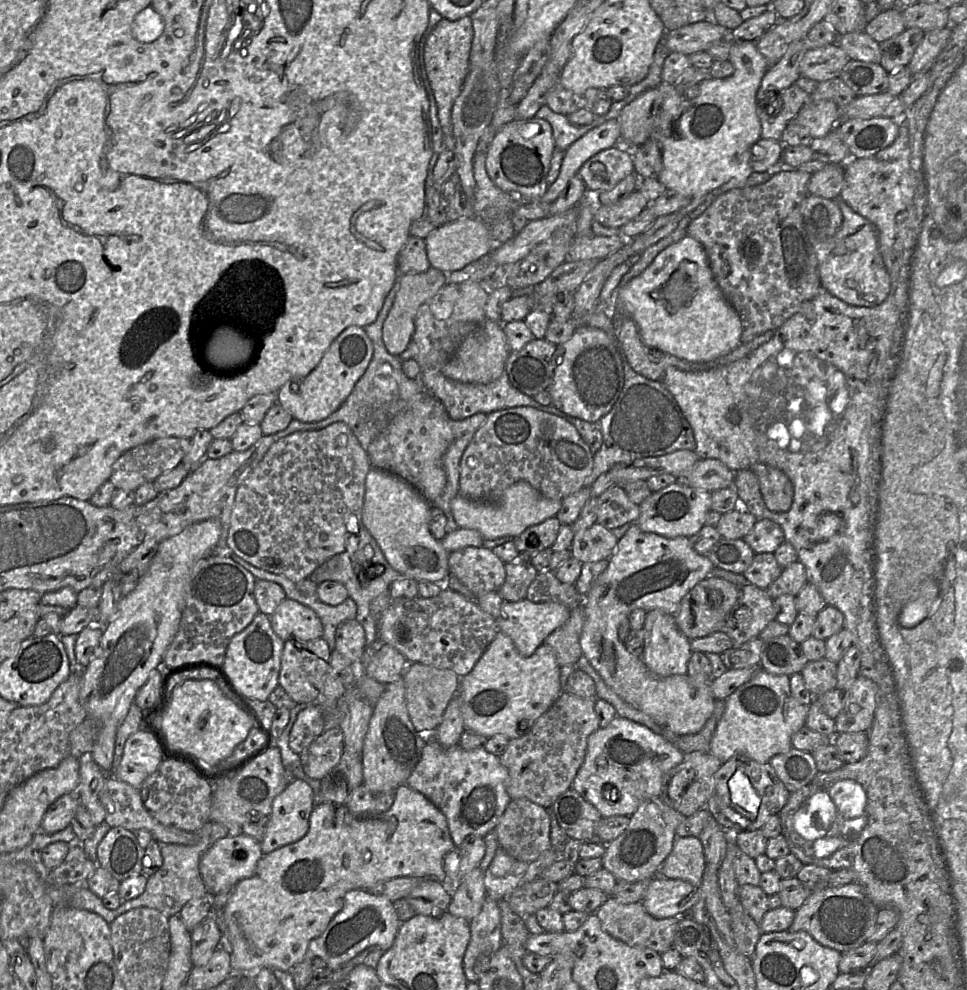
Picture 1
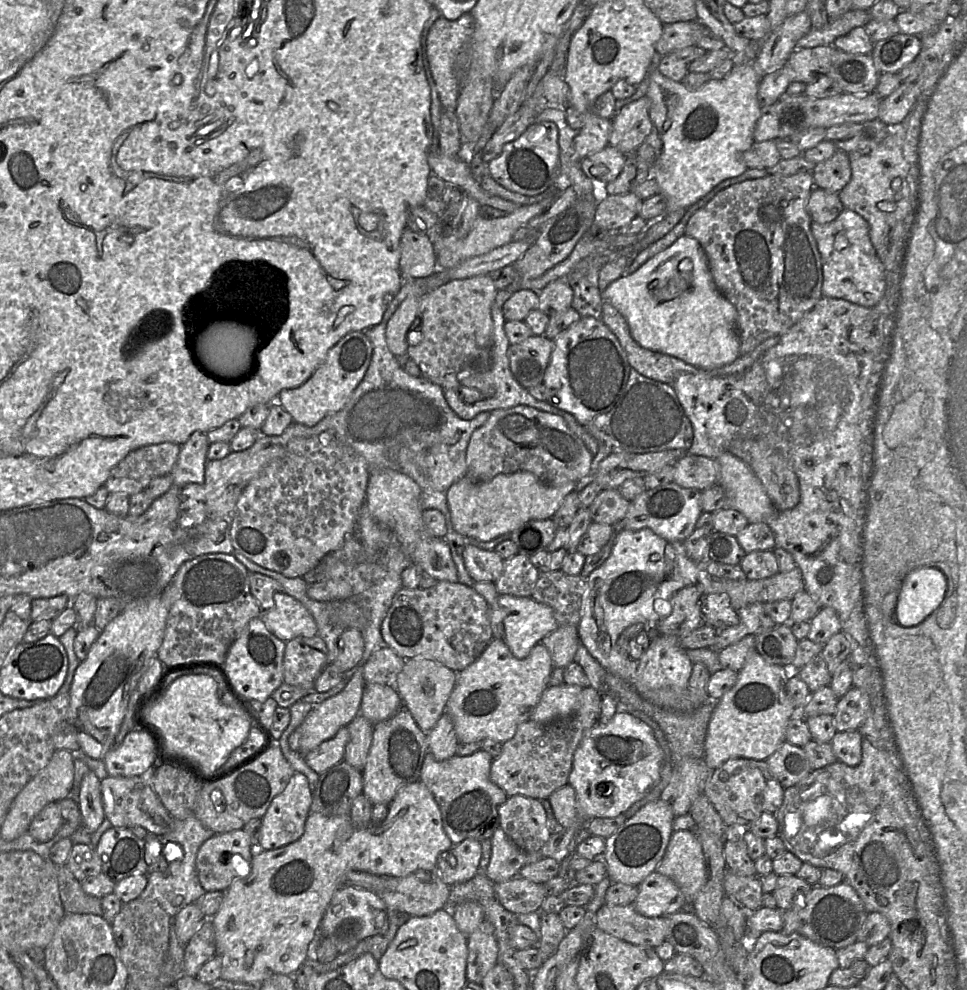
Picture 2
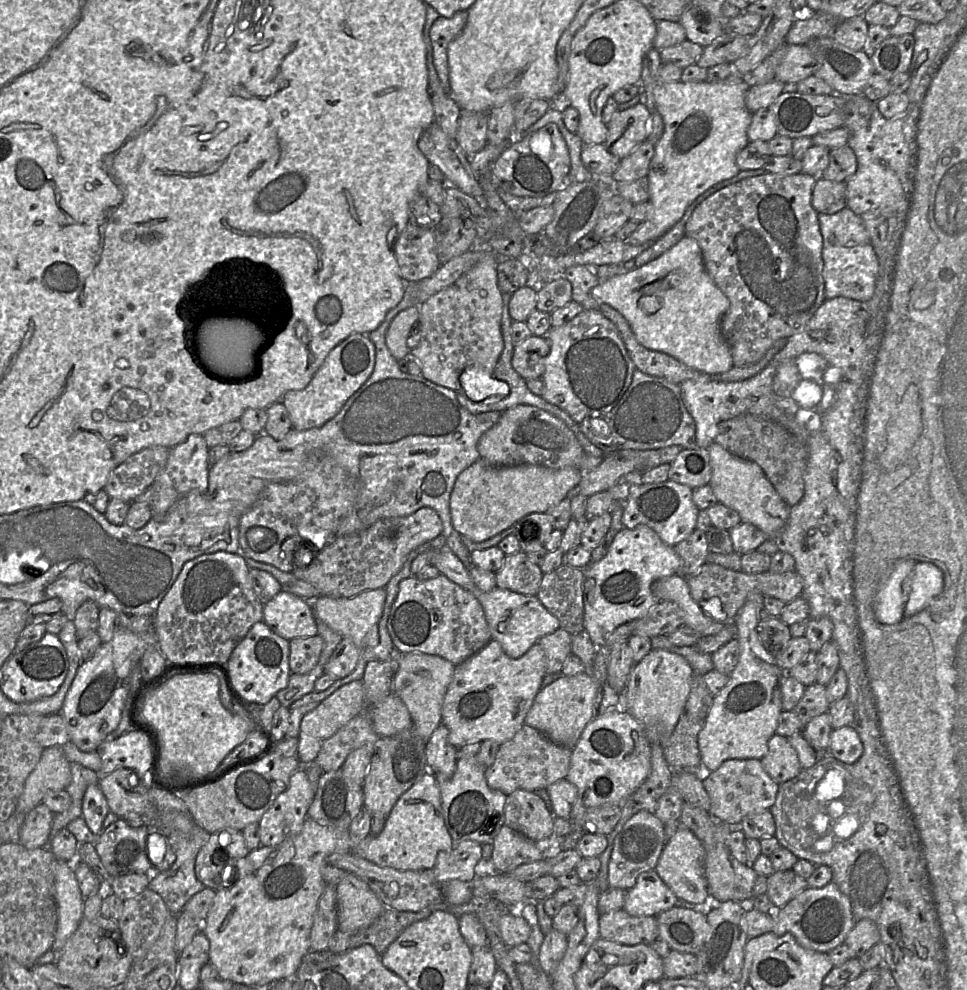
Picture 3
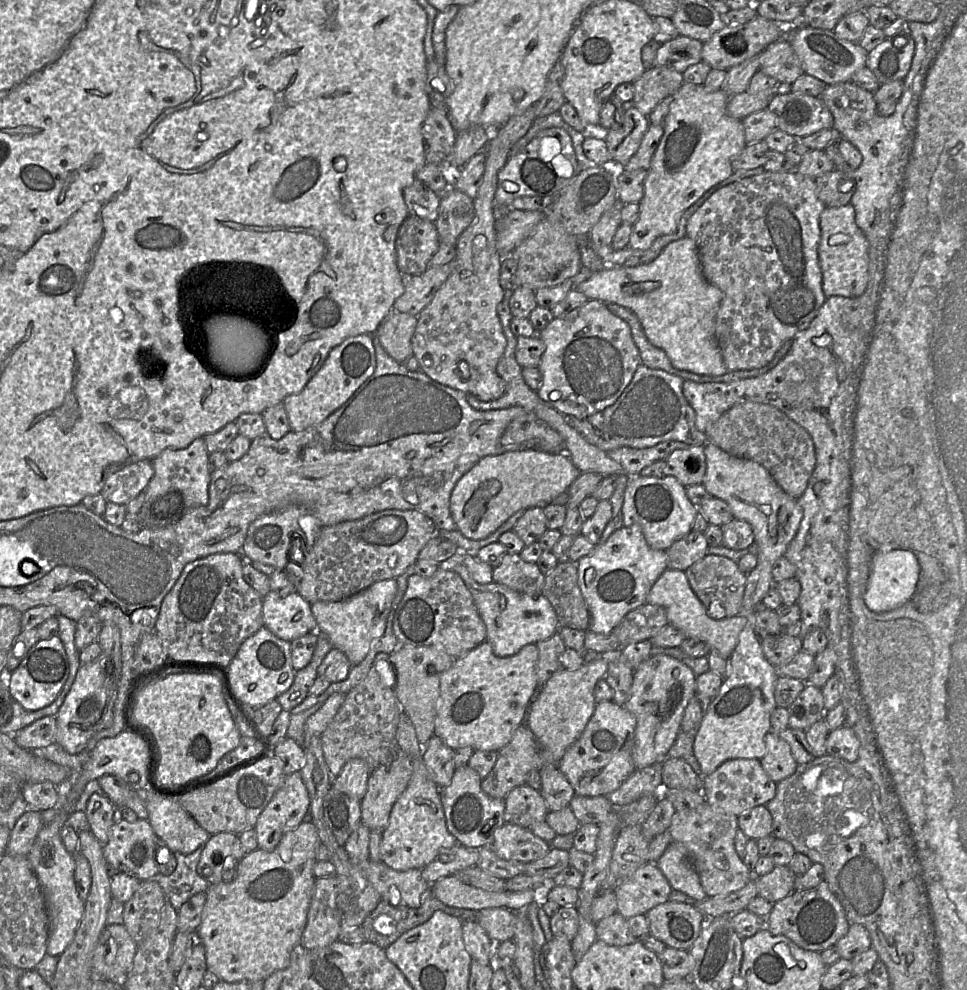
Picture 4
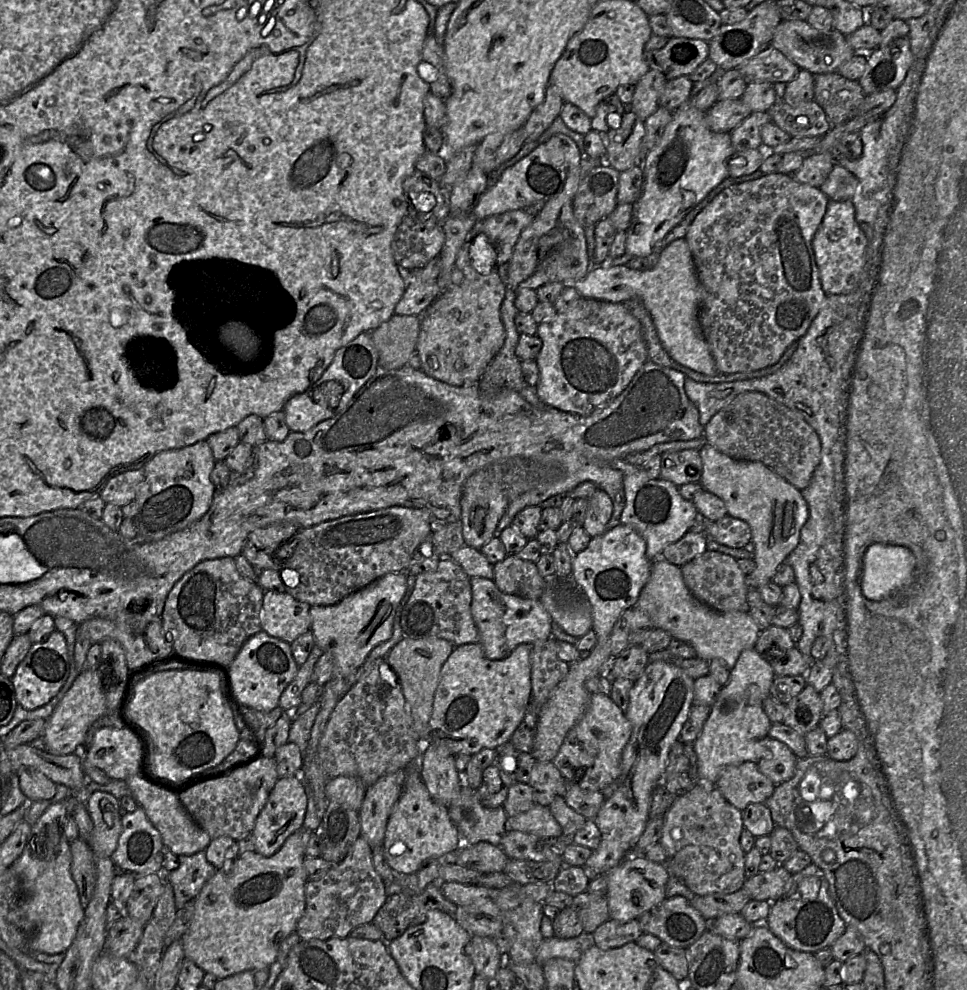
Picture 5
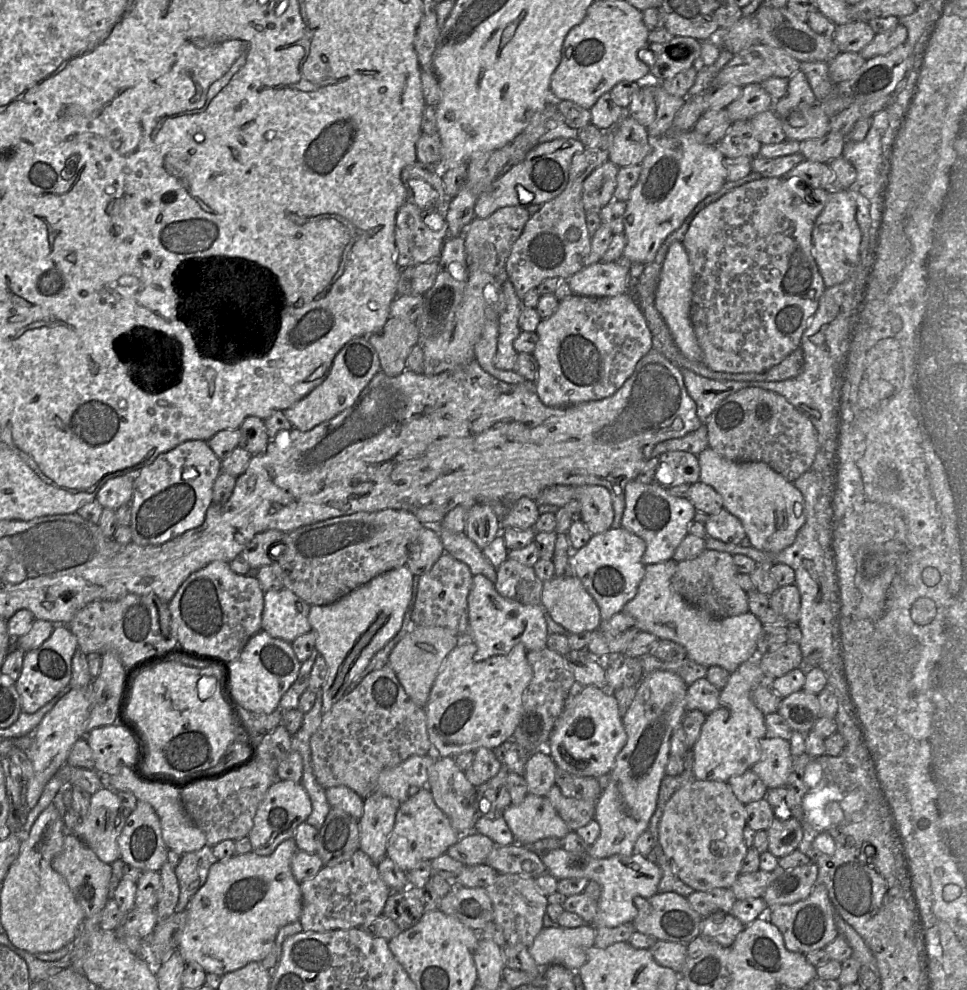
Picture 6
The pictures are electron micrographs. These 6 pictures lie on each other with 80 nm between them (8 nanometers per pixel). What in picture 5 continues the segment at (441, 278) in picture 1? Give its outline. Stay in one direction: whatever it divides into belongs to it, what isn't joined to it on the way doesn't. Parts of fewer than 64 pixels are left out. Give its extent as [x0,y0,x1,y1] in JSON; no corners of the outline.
[370,314,420,370]

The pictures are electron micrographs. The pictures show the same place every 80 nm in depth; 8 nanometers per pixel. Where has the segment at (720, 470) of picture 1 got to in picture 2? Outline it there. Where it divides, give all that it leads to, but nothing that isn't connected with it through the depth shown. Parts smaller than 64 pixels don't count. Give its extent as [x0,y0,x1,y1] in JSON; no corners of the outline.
[674,453,718,491]

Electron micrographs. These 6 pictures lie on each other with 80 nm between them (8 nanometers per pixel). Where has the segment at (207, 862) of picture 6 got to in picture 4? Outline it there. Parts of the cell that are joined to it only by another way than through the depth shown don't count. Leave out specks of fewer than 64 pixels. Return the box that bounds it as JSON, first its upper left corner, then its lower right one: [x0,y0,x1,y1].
[155,846,210,911]

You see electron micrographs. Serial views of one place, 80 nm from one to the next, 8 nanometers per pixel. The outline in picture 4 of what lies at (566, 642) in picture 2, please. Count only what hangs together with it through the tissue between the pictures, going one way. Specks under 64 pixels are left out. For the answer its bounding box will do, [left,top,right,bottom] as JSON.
[536,632,567,685]

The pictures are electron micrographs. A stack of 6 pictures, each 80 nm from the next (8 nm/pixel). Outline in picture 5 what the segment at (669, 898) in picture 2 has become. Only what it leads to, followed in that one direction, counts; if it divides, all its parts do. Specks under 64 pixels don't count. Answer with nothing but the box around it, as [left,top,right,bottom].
[606,853,670,922]

